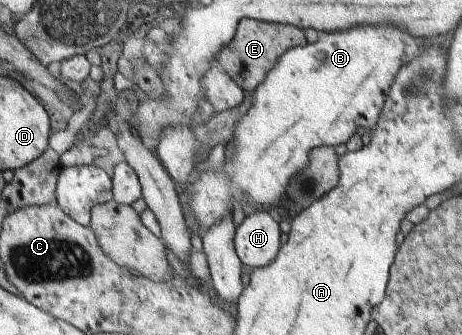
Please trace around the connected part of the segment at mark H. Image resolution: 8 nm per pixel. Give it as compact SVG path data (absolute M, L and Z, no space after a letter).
M268 211L246 214L235 233L235 248L243 263L252 269L270 265L283 248L280 222Z

